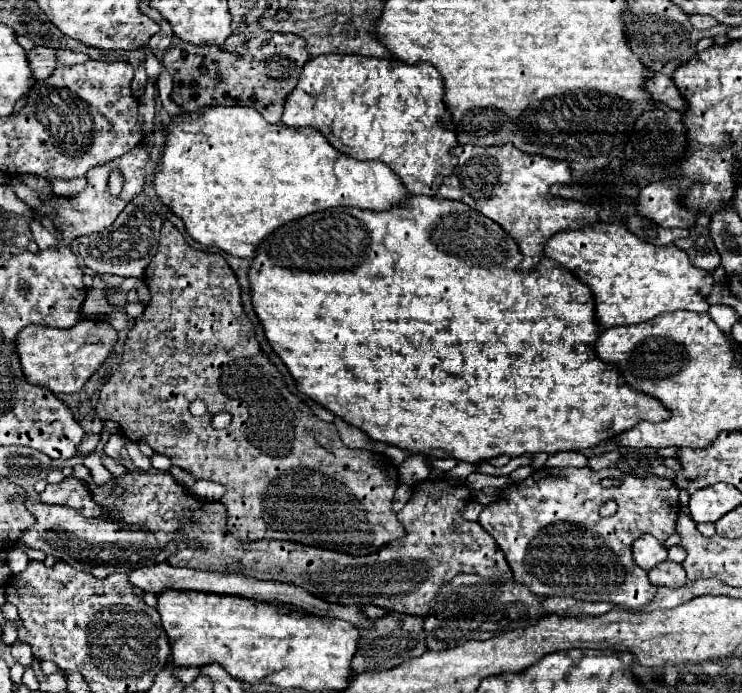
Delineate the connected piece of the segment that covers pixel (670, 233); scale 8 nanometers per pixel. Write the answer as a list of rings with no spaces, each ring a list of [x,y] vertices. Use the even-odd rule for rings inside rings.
[[[655,227],[657,229],[657,237],[661,239],[659,245],[665,245],[665,243],[673,243],[675,239],[679,237],[685,237],[687,233],[683,233],[683,229],[661,229],[661,227]]]

